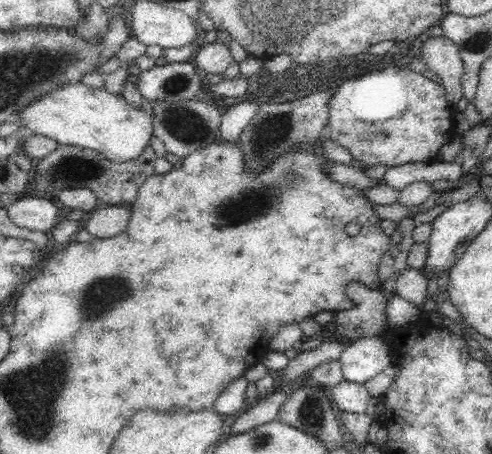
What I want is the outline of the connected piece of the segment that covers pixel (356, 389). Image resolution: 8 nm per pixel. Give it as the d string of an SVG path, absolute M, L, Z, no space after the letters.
M346 379L340 381L336 386L328 388L329 396L344 412L352 412L364 415L371 398L363 384L348 382Z

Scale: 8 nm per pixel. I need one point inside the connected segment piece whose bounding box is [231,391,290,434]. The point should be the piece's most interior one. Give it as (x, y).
(266, 411)

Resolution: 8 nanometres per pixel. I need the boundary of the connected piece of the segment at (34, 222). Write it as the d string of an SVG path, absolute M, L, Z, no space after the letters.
M34 196L6 203L6 215L12 223L28 230L51 231L63 216L63 212L52 204L50 197Z

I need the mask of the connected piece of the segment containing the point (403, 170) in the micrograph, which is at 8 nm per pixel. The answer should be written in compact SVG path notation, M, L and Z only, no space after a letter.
M461 161L408 163L385 170L385 184L398 191L417 182L430 183L437 180L455 182L462 174Z

